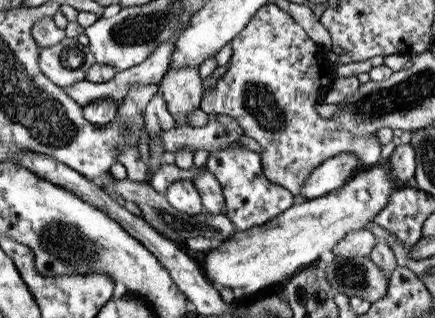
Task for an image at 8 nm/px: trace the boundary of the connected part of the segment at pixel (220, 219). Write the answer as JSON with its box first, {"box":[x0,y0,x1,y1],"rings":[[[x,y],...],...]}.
{"box":[88,172,238,246],"rings":[[[110,172],[106,173],[107,176],[105,178],[98,176],[97,178],[88,179],[94,181],[102,191],[106,191],[110,196],[120,195],[125,201],[130,200],[135,202],[142,211],[142,219],[149,225],[152,225],[152,229],[170,240],[186,241],[187,238],[204,237],[212,240],[212,242],[218,246],[220,242],[224,242],[226,238],[234,236],[235,232],[238,231],[236,230],[235,224],[232,223],[224,213],[210,213],[210,211],[206,210],[205,206],[200,214],[190,215],[188,213],[180,212],[180,210],[176,210],[170,205],[165,195],[160,194],[156,189],[152,188],[149,183],[144,182],[144,184],[138,184],[138,182],[128,180],[128,177],[124,179],[116,179]]]}

